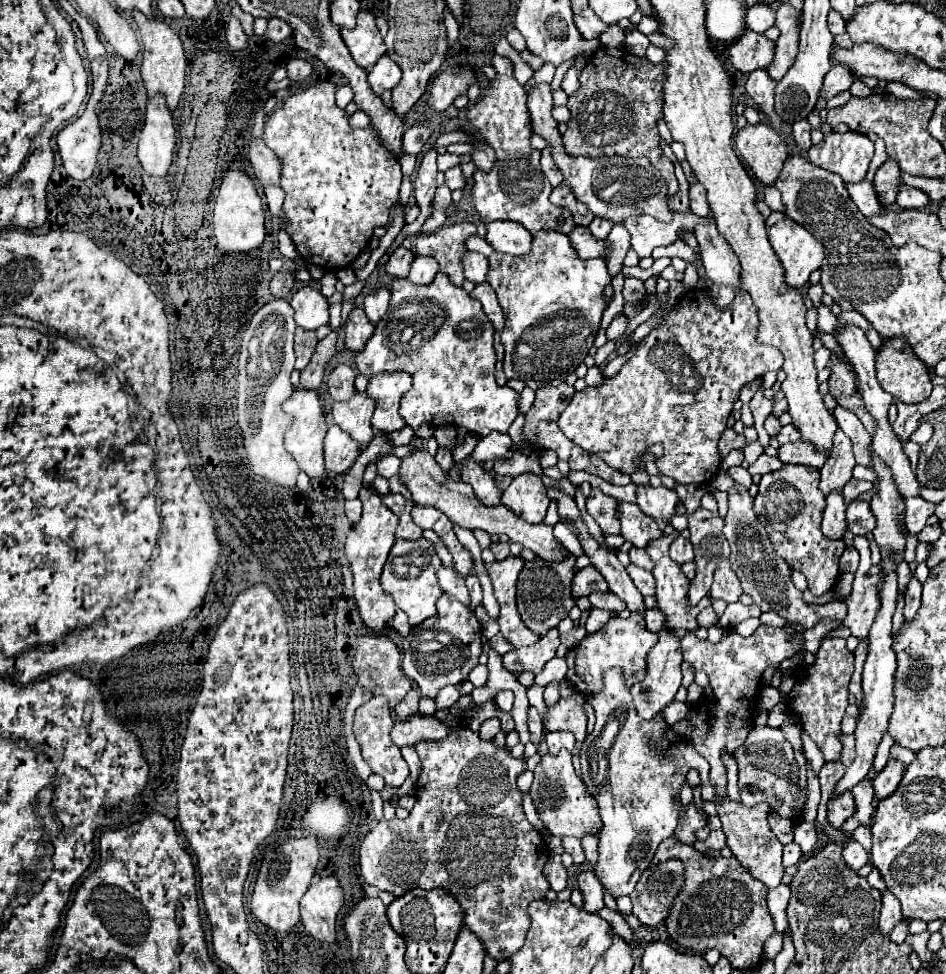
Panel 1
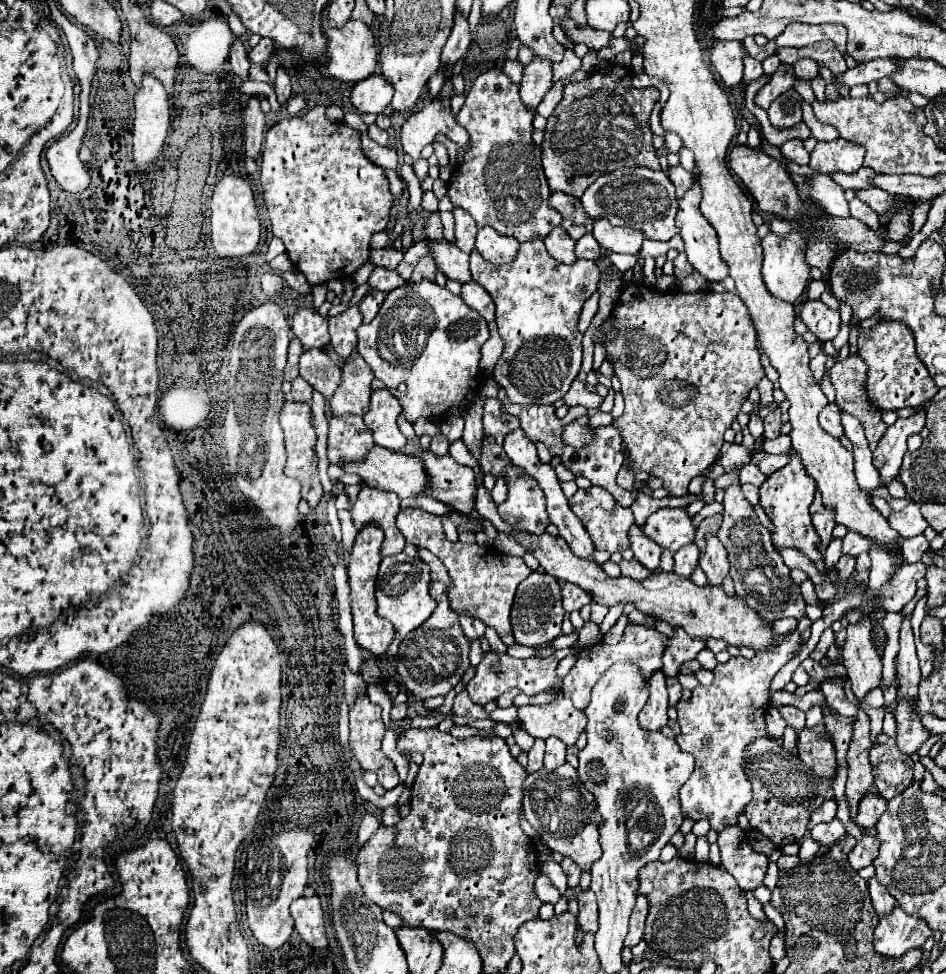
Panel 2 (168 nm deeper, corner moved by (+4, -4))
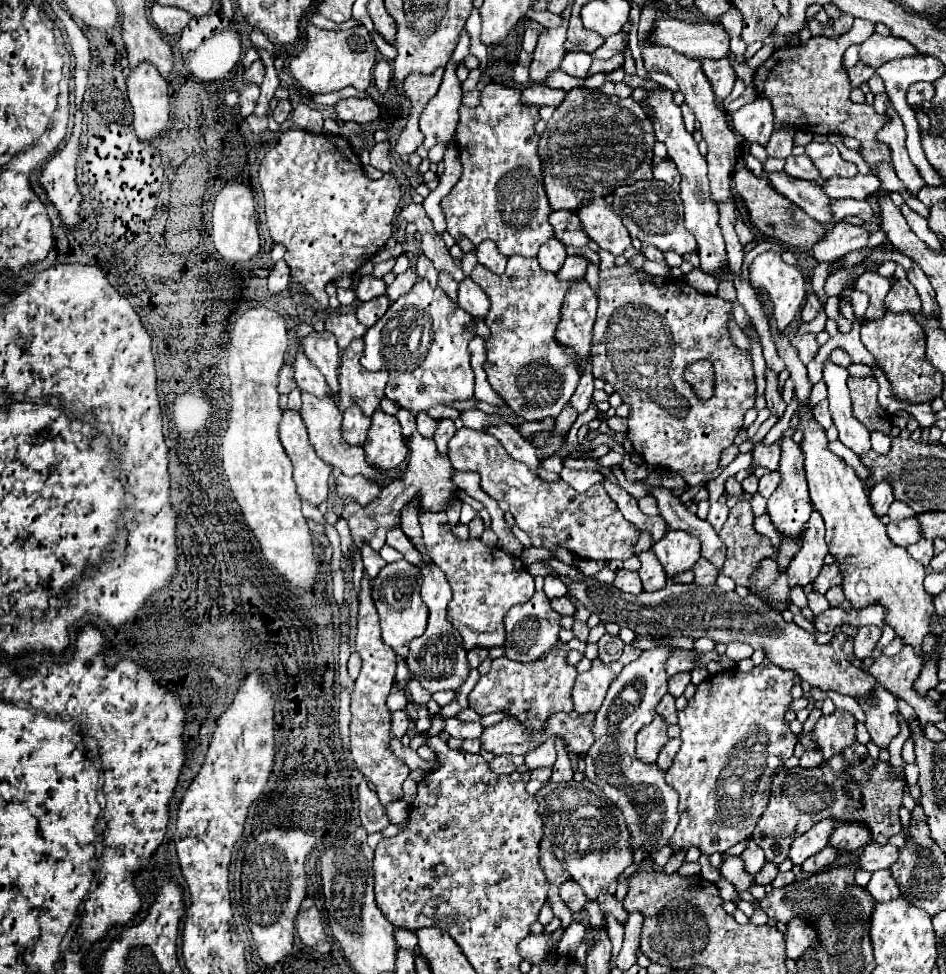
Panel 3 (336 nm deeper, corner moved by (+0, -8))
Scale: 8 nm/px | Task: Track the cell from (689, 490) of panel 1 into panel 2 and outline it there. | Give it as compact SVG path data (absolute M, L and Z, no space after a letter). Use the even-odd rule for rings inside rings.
M673 628L673 636L667 638L669 644L665 648L663 656L663 672L665 676L677 676L679 666L691 658L697 656L699 650L705 648L705 642L701 638L693 638L687 632L681 632L681 628Z

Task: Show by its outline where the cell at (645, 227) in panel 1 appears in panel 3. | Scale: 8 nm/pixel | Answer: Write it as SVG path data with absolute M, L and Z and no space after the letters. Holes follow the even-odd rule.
M607 198L587 200L577 208L577 216L589 240L613 256L621 256L631 246L631 236Z

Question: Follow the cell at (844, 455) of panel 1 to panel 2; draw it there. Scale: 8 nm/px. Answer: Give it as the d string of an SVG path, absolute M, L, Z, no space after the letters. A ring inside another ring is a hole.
M815 492L815 500L811 504L811 520L813 520L813 526L821 538L821 546L819 550L823 550L829 540L831 540L831 532L833 532L833 510L831 508L825 508L825 504L821 504L821 494Z

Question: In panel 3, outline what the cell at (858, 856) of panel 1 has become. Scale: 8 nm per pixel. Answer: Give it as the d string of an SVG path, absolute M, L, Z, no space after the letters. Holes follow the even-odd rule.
M867 844L861 858L859 858L859 866L867 872L875 872L875 870L885 870L891 868L897 862L899 850L891 844L879 846L879 844Z

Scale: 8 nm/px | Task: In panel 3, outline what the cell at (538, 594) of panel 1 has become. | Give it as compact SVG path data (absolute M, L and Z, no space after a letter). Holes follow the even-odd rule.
M535 592L527 604L513 606L505 614L505 644L503 644L505 656L515 662L533 662L543 654L547 654L559 640L557 636L561 630L559 618L561 616L551 608L545 592Z

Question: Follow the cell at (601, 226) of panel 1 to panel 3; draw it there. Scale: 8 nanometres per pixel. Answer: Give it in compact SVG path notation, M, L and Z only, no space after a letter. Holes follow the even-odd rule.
M569 256L563 264L563 268L557 272L557 276L561 276L561 280L571 280L577 276L583 276L587 270L587 258L583 256Z

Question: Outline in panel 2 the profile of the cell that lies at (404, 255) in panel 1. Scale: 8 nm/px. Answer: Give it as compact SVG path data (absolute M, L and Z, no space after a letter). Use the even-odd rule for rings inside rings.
M375 268L369 276L369 284L371 288L389 292L401 284L405 284L405 280L401 280L401 276L397 276L397 270L389 270L389 268Z

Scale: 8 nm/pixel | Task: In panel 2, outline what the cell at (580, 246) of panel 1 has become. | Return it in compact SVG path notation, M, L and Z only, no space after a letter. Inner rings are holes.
M561 226L553 228L553 232L549 232L549 236L545 238L545 246L547 246L549 254L555 260L563 262L563 264L573 264L577 260L577 256L575 256L575 242Z

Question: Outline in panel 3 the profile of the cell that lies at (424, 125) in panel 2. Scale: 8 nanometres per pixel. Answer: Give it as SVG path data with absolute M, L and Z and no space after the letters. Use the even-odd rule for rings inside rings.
M449 62L443 82L439 86L439 92L429 100L425 106L419 126L425 134L425 142L419 146L417 154L421 158L427 158L427 152L435 144L445 144L451 138L455 138L455 128L459 122L459 106L461 106L461 82L455 74L457 64Z

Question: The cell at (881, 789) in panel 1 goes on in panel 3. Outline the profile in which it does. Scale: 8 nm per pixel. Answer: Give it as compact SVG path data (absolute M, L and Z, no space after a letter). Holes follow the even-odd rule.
M837 824L829 836L829 844L839 852L853 852L869 842L869 830L863 824Z

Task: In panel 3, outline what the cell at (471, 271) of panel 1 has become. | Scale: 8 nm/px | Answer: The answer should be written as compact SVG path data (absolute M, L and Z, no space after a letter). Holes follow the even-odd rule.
M433 232L431 234L421 234L421 250L435 264L437 270L449 272L457 282L461 282L465 278L465 274L461 270L461 264L455 262L449 256L449 250L445 248L445 242L439 234L433 234Z

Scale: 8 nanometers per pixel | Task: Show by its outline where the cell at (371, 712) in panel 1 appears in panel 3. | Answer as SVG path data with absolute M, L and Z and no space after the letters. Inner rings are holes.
M367 576L361 580L361 600L359 600L359 624L357 624L357 636L355 636L355 652L361 656L361 674L355 680L355 690L351 694L351 756L355 760L357 770L375 786L375 792L379 796L379 802L385 806L389 802L401 800L403 790L401 784L409 776L409 766L401 762L393 752L391 752L391 712L385 704L393 680L395 680L395 664L397 656L381 642L381 630L379 630L379 616L375 610L375 604L371 600L371 582Z

